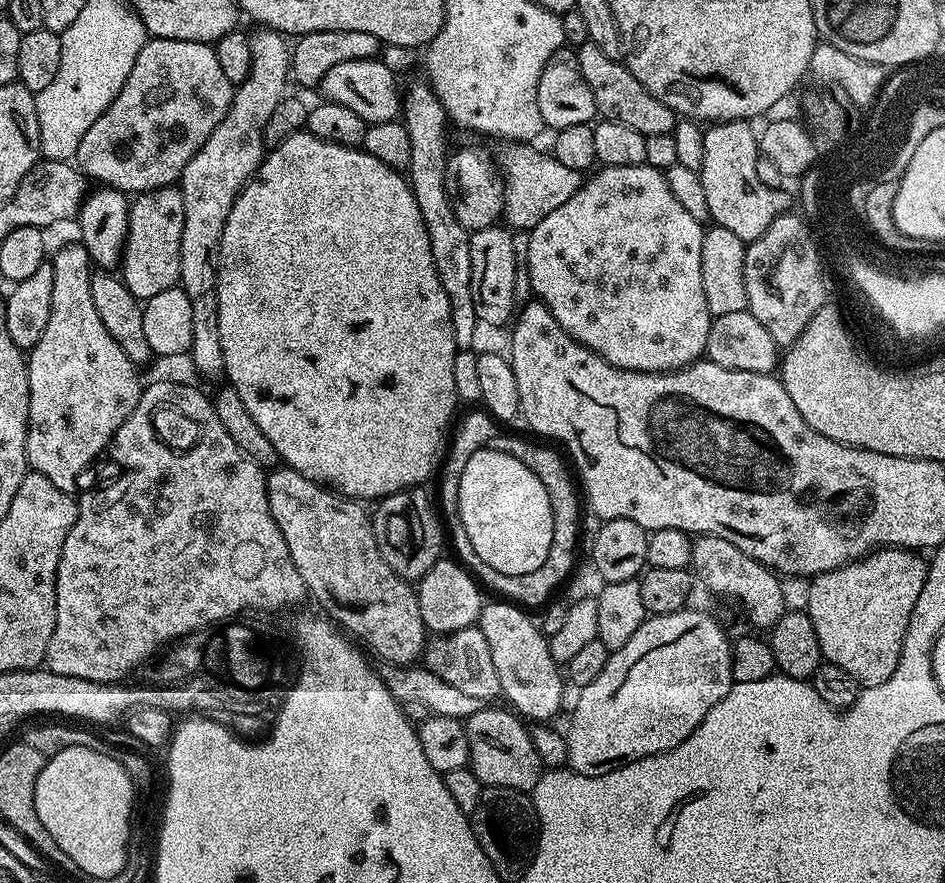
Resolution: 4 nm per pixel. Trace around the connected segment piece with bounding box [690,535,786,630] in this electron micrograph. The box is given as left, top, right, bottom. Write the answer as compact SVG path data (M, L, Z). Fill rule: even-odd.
M697 535L692 541L690 568L695 579L699 583L701 580L714 595L733 600L748 615L748 620L754 627L771 630L778 622L778 618L784 616L786 605L784 605L784 588L780 585L781 577L771 568L742 554L742 550L734 546L734 542L726 542L726 538L717 536Z

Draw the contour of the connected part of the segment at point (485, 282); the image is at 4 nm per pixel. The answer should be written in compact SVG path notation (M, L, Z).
M507 227L483 228L470 235L470 282L474 314L481 325L504 324L513 319L518 301L515 296L515 256L513 233Z

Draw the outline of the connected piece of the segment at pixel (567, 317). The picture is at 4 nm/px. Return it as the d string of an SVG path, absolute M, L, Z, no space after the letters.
M643 163L638 166L604 166L599 170L601 172L593 171L585 179L584 185L574 190L574 194L570 194L570 198L566 198L562 206L558 206L558 210L546 214L546 218L542 218L542 222L538 222L538 226L528 232L531 295L547 306L550 314L554 314L558 326L562 326L562 330L566 330L570 338L594 350L594 354L598 354L606 362L635 372L677 372L688 364L695 364L705 355L706 338L710 338L710 326L714 319L706 306L706 293L702 291L702 238L706 231L705 225L693 218L674 199L674 193L670 186L666 186L666 178L661 169L651 168L649 164Z

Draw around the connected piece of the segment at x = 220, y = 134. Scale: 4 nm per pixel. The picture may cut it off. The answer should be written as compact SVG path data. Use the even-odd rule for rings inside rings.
M263 26L257 27L250 36L250 74L232 94L232 105L226 114L226 118L222 118L222 122L218 122L218 126L214 130L214 134L210 134L210 138L206 138L206 142L202 142L202 146L198 150L198 154L194 154L194 158L190 158L190 162L186 162L186 170L182 173L178 181L178 187L182 194L182 202L186 206L186 214L184 215L184 225L182 226L182 250L180 251L180 283L179 287L184 289L186 298L190 298L190 311L194 314L194 338L192 339L192 350L190 359L192 364L204 376L224 376L224 359L222 358L222 338L218 334L218 298L216 297L216 266L214 257L220 246L222 238L222 230L226 226L226 218L230 218L230 210L234 206L234 202L238 198L238 194L248 185L249 180L255 176L260 164L264 161L266 149L264 147L264 131L266 130L266 121L270 119L270 114L274 114L274 110L278 106L278 102L282 102L286 93L289 91L290 85L290 44L281 33L274 31L272 28Z

